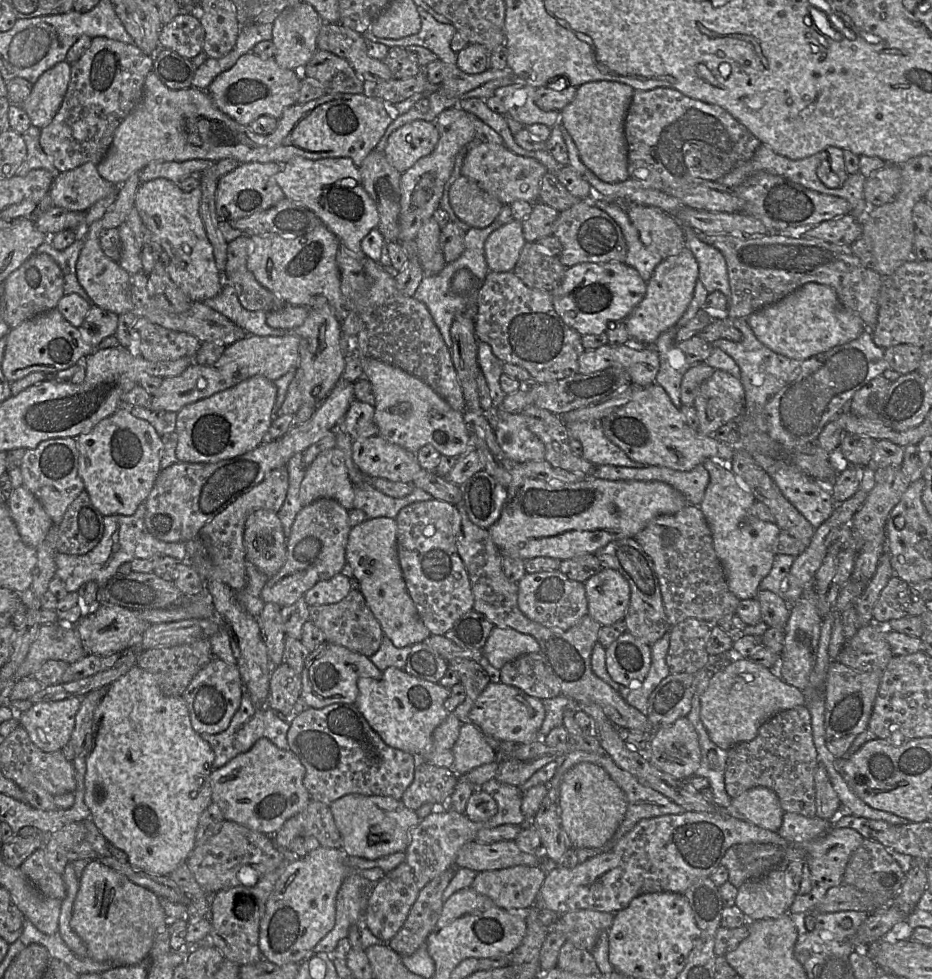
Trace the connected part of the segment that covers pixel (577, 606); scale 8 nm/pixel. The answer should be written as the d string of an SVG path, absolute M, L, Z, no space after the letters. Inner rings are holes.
M559 570L526 573L517 584L519 609L546 627L567 630L588 614L584 583L569 579Z

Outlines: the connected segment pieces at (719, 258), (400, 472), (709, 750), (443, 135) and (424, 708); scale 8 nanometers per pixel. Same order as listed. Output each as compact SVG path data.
M683 226L683 229L686 247L691 250L699 266L698 280L708 293L720 291L729 301L731 289L725 257L717 248L702 242L694 229L688 226Z
M380 435L359 438L352 443L352 459L367 478L412 483L422 469L416 453L388 442Z
M709 671L699 681L691 701L691 709L687 718L698 734L698 741L701 750L701 762L695 772L695 776L704 777L709 781L713 791L713 803L716 806L731 807L732 799L725 789L725 769L727 751L711 741L709 735L700 719L701 696L706 690L710 679L717 671Z
M459 105L442 111L435 121L439 131L439 140L435 148L402 174L399 241L410 242L415 240L423 223L432 217L435 210L440 207L444 186L452 174L456 156L475 138L474 118L478 117L461 109Z
M396 667L383 671L379 680L359 678L357 687L359 693L354 704L385 744L413 755L416 766L429 763L438 767L452 767L452 750L436 752L432 738L433 731L449 714L444 708L444 701L450 696L450 689L416 678Z

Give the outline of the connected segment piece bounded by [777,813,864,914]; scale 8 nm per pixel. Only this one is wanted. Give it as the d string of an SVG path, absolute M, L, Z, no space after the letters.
M784 813L782 825L777 832L791 847L801 847L806 851L806 861L810 867L812 889L807 894L797 894L791 905L790 914L804 913L816 906L830 888L843 883L843 876L852 853L862 844L864 838L856 830L848 827L834 828L829 820L817 816L807 818L796 813Z

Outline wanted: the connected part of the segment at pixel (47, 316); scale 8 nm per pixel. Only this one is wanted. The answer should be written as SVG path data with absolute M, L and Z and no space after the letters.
M57 308L39 314L12 328L6 338L2 371L10 383L32 372L55 374L65 370L83 360L97 347L86 340L81 327L77 328L70 324Z

